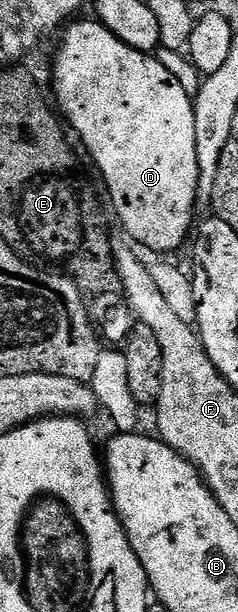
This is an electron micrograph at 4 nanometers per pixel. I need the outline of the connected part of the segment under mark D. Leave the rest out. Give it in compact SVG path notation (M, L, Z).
M95 19L80 20L73 20L63 30L64 38L60 41L56 62L52 65L55 104L70 129L72 124L71 132L80 136L85 151L92 156L91 164L96 164L97 171L104 176L102 185L107 200L111 208L116 208L124 224L123 232L137 246L145 245L156 253L168 253L178 248L187 237L189 240L193 228L192 209L197 208L200 172L198 151L194 151L193 98L187 93L186 85L176 79L155 56L134 51Z

